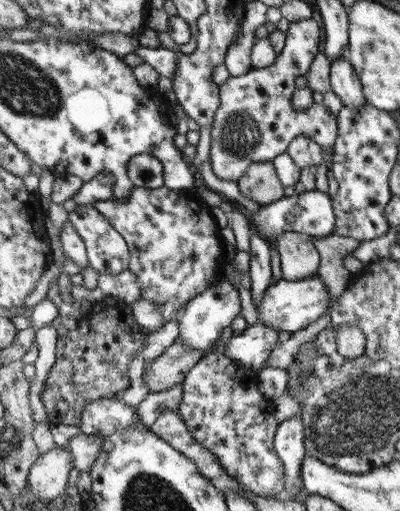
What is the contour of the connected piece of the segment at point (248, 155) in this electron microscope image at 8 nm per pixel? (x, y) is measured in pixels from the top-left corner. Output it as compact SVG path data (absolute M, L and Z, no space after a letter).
M313 18L290 22L285 33L288 39L283 50L276 56L276 61L268 67L254 68L238 77L228 77L219 85L219 106L215 111L210 134L209 159L212 171L216 177L226 181L238 181L252 162L271 161L281 153L286 152L288 145L294 137L300 134L310 136L320 145L331 159L332 149L338 135L338 122L336 116L329 114L322 104L312 104L309 109L294 109L291 97L296 89L296 77L307 75L314 58L318 55L320 45L320 27Z

